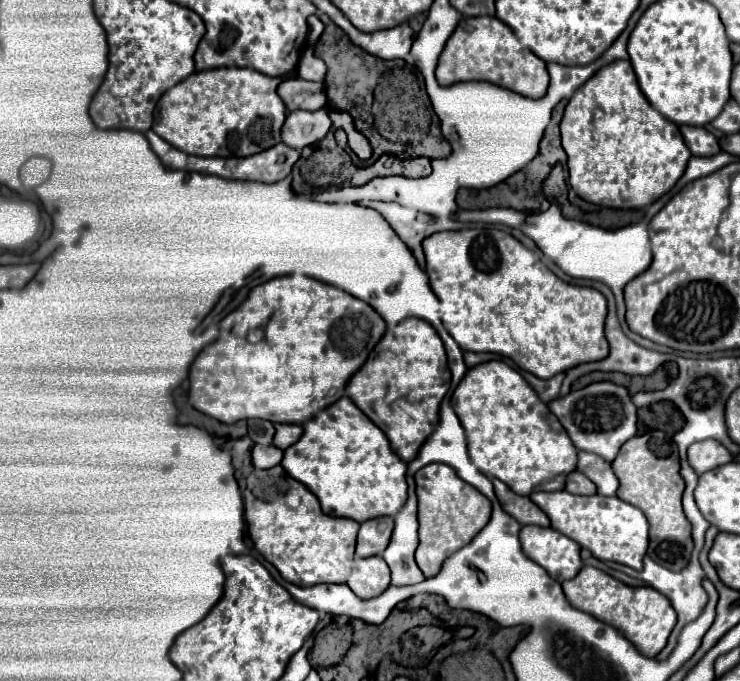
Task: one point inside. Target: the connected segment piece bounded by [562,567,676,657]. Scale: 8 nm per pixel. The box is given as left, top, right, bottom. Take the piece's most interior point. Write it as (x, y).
(641, 614)

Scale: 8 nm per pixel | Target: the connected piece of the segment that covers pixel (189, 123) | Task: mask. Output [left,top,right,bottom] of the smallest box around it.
[152,67,286,157]

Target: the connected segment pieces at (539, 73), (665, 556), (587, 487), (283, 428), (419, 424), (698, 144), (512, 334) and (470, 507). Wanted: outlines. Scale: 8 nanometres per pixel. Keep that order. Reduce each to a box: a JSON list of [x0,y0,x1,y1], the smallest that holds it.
[[436,17,548,99],[612,431,692,571],[564,471,596,495],[272,423,302,449],[344,317,450,463],[680,125,720,157],[424,229,608,379],[416,463,490,577]]

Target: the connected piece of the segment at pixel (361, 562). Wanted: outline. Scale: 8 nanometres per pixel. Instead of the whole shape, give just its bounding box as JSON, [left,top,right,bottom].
[348,555,390,599]

